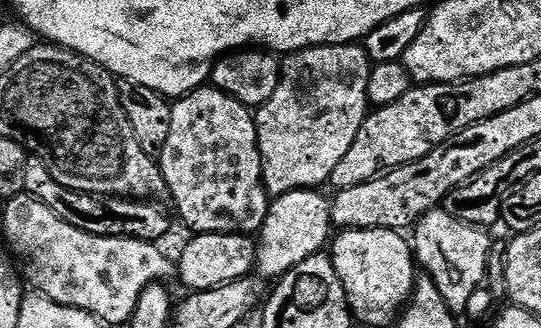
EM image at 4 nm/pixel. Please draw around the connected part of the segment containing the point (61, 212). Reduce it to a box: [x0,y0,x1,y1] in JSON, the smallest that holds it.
[24,155,168,242]

